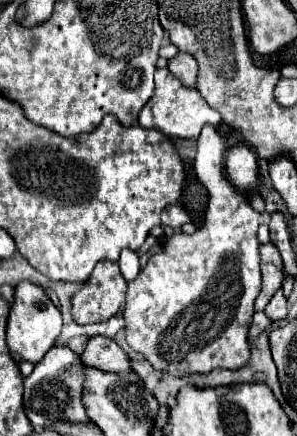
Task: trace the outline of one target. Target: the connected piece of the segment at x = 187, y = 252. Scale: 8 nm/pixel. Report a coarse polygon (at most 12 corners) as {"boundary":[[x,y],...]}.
{"boundary":[[214,127],[204,225],[128,283],[126,341],[176,377],[238,369],[260,213]]}

